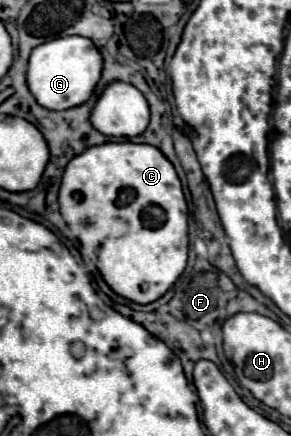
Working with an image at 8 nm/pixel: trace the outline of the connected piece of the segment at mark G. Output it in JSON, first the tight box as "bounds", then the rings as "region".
{"bounds":[27,35,103,109],"region":[[[71,35],[57,37],[33,49],[27,67],[27,85],[35,95],[37,103],[47,109],[71,109],[83,105],[95,91],[97,81],[101,79],[103,57],[91,39]]]}

